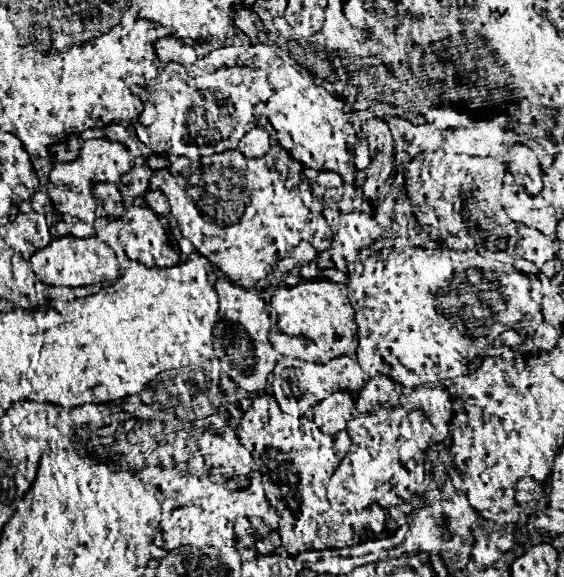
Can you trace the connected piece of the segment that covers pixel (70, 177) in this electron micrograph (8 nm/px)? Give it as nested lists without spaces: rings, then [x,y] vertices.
[[[93,138],[87,140],[81,148],[81,154],[71,160],[71,162],[54,163],[49,175],[47,184],[47,195],[52,202],[55,210],[61,215],[73,216],[81,222],[95,222],[99,216],[99,210],[95,206],[95,200],[91,196],[89,184],[99,180],[99,182],[111,182],[111,172],[121,172],[125,176],[135,162],[135,156],[129,152],[127,146],[113,142],[109,138]]]

